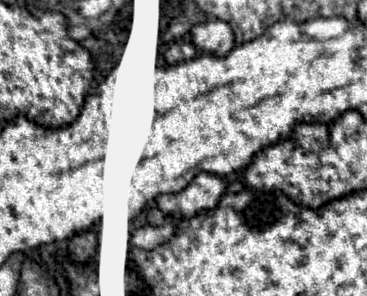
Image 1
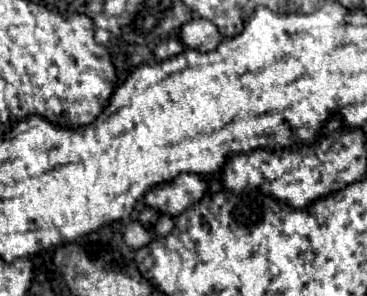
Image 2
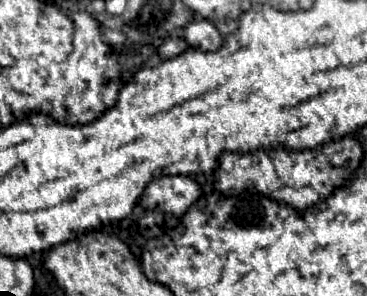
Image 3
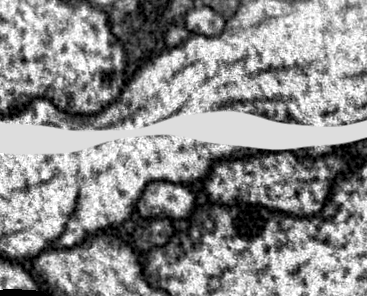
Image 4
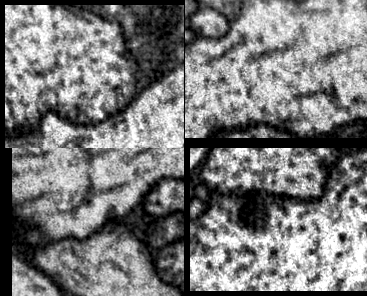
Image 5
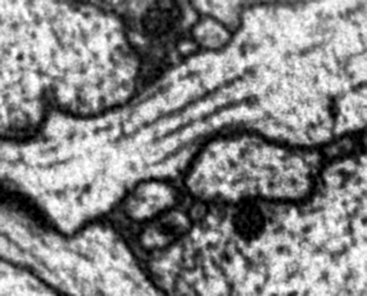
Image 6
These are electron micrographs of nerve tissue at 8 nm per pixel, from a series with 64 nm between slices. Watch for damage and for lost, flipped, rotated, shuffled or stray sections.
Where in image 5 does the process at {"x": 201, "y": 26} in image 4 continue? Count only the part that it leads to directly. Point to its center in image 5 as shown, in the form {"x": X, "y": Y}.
{"x": 206, "y": 23}

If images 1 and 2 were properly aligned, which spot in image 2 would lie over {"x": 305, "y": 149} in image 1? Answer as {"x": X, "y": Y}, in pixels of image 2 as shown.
{"x": 291, "y": 146}

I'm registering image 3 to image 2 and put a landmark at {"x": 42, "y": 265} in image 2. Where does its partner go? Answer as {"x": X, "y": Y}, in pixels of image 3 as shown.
{"x": 42, "y": 265}

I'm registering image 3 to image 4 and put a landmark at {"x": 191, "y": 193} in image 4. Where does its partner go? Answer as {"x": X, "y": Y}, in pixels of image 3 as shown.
{"x": 191, "y": 187}

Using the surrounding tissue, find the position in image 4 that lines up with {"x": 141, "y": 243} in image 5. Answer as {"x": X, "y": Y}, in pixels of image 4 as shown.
{"x": 130, "y": 249}

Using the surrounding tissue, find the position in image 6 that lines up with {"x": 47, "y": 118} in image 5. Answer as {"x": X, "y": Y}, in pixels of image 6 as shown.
{"x": 42, "y": 114}

